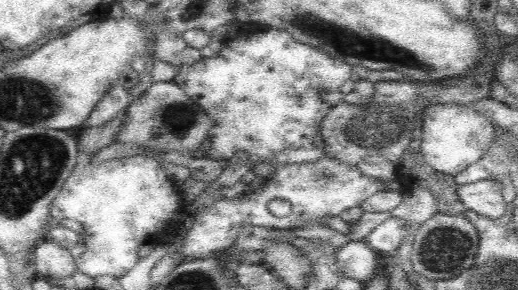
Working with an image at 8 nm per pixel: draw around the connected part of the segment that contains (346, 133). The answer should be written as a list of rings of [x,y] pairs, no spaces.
[[[374,82],[372,100],[366,106],[336,104],[320,122],[320,144],[330,158],[338,158],[344,164],[358,164],[368,156],[382,156],[394,164],[402,160],[402,152],[412,140],[412,130],[420,118],[416,110],[416,98],[420,88],[412,82]]]

